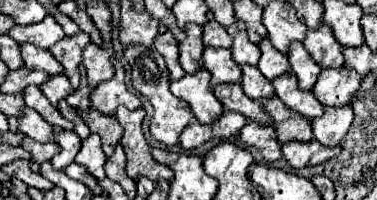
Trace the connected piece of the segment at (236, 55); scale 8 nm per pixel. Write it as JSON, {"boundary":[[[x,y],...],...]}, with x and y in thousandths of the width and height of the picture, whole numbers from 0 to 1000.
{"boundary":[[[629,100],[618,130],[602,140],[607,170],[618,180],[618,230],[613,230],[613,260],[618,260],[618,300],[645,330],[645,320],[666,320],[666,330],[682,330],[687,310],[687,240],[676,220],[660,210],[655,190],[655,120]]]}

